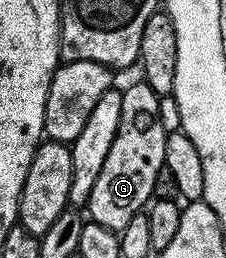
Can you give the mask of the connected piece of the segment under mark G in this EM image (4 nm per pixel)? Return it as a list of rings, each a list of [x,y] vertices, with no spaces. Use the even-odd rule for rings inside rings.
[[[135,80],[135,84],[121,89],[120,126],[116,130],[116,138],[112,138],[112,147],[108,149],[108,158],[104,158],[96,186],[92,186],[92,194],[84,205],[88,216],[90,211],[89,219],[93,223],[119,234],[137,212],[151,203],[158,175],[163,175],[166,166],[164,142],[167,131],[164,122],[160,122],[160,98],[145,80]]]

